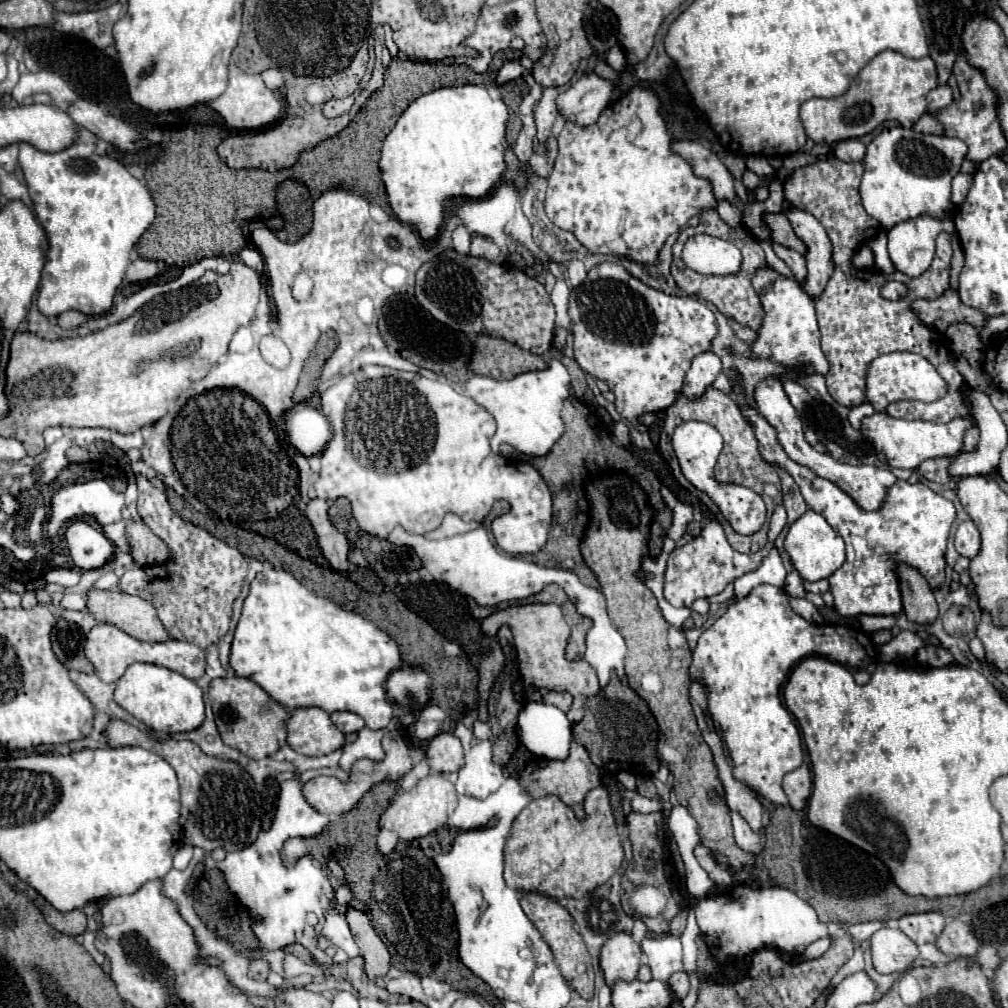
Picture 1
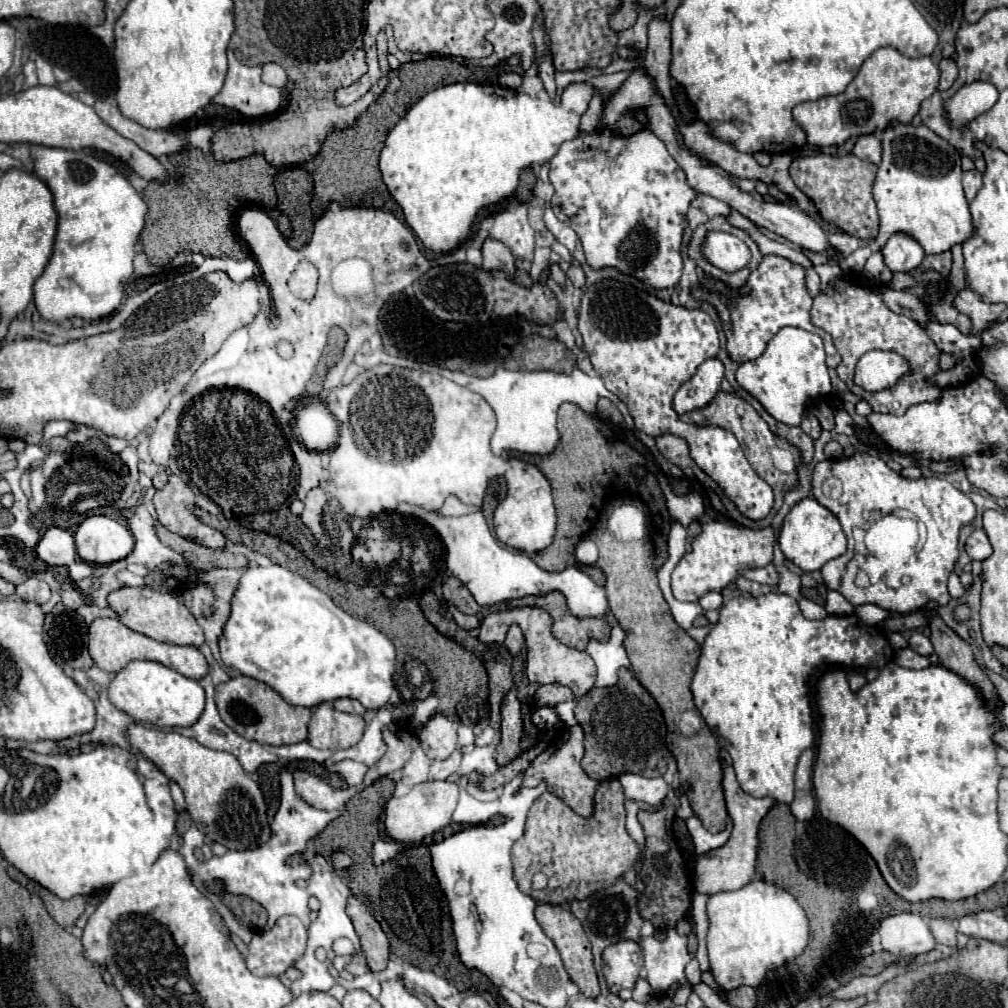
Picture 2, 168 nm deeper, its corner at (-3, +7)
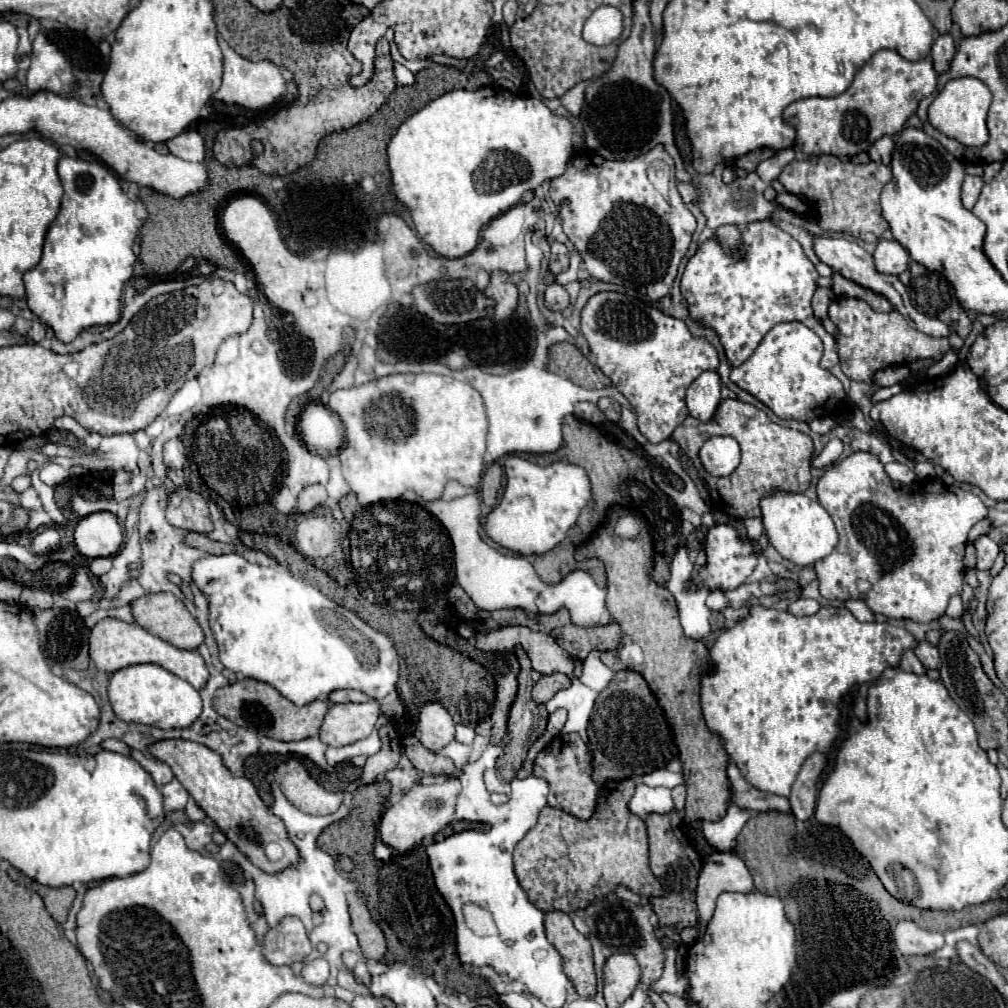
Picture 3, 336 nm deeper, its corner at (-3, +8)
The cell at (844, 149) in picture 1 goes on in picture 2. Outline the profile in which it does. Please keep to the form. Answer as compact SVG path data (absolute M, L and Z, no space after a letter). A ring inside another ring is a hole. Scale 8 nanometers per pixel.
M863 135L857 139L855 147L853 147L853 155L859 159L869 159L871 163L879 163L881 161L881 141L875 135Z

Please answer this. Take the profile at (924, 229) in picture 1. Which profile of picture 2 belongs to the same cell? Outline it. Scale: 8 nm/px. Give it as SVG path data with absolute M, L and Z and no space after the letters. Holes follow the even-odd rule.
M893 233L887 241L887 245L881 249L885 257L885 265L891 271L913 271L921 265L925 259L923 247L907 233Z

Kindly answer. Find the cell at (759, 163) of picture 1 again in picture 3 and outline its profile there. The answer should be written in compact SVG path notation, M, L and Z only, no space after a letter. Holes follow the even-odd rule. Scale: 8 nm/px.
M789 148L789 150L781 150L781 152L777 152L775 156L763 160L763 162L757 166L759 178L765 180L765 182L773 182L773 180L781 174L781 170L783 170L793 158L795 158L795 152Z

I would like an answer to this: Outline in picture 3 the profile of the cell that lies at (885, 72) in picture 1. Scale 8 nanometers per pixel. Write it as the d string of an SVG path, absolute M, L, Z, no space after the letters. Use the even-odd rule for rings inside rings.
M879 50L855 74L853 84L833 98L801 98L783 110L783 120L797 130L795 150L819 156L855 156L867 152L881 136L895 136L905 128L905 122L915 114L921 98L933 94L937 86L937 72L929 58L909 62L895 50Z

